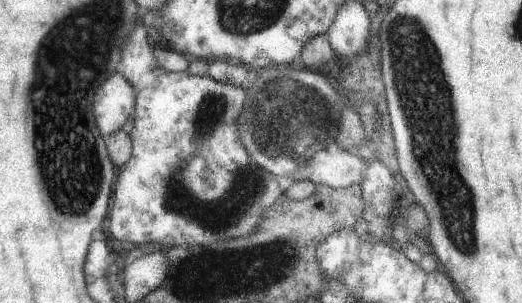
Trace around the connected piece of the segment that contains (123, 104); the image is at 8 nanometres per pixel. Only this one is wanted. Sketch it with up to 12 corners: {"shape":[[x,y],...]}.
{"shape":[[118,72],[94,95],[102,135],[122,129],[135,93]]}

